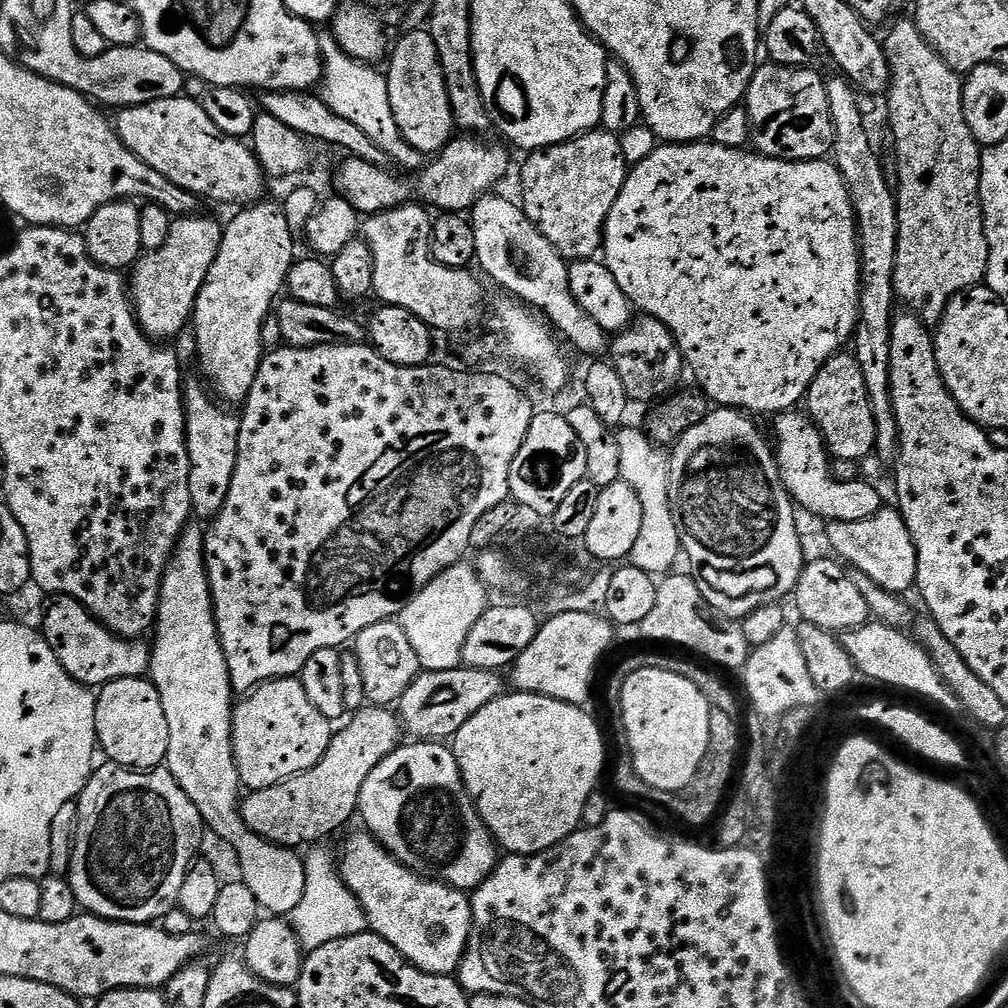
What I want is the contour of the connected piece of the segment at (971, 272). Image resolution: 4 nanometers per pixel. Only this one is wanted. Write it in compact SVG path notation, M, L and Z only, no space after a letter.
M897 19L891 25L893 28L889 30L888 37L883 37L882 40L888 65L892 68L892 79L886 93L888 124L892 127L892 136L896 139L896 152L900 155L900 169L897 170L896 176L894 172L894 195L896 209L898 210L898 254L894 258L894 290L896 291L896 299L901 305L911 309L925 324L935 326L939 324L950 298L954 298L954 294L965 292L968 288L977 287L987 274L988 244L983 226L983 202L980 200L980 155L982 146L976 141L974 134L970 134L970 126L966 126L966 114L962 110L964 81L961 73L954 71L950 66L946 66L946 62L929 46L924 35L918 30L915 19L899 20Z

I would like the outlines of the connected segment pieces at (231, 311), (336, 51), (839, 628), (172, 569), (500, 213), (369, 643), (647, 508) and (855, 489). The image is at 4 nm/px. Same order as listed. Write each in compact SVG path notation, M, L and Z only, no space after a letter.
M257 202L237 211L240 213L226 224L218 258L214 258L214 266L210 266L210 274L206 274L206 282L202 282L202 290L196 299L194 327L198 368L204 371L205 381L212 380L211 391L228 406L243 405L250 394L250 386L254 386L254 378L258 378L258 366L266 352L262 342L262 322L266 322L274 305L281 299L288 283L288 271L298 256L297 241L287 225L283 207L279 203L264 203Z
M321 31L319 37L320 55L324 66L322 99L328 103L330 110L334 110L334 114L339 114L342 118L349 119L358 130L365 131L370 137L370 142L381 147L394 164L400 164L410 170L409 172L423 169L428 161L427 155L415 150L402 138L401 130L398 128L394 112L390 107L387 77L381 71L379 73L374 69L377 67L345 54L331 31Z
M839 559L812 560L804 569L799 569L796 577L796 590L794 601L796 608L800 611L800 620L806 624L822 626L822 630L839 634L860 628L869 623L870 613L866 606L866 598L850 582L848 568Z
M189 523L184 533L180 535L180 539L176 542L176 551L173 552L171 560L168 562L168 569L164 572L162 578L162 586L160 587L160 608L156 612L156 622L154 625L154 637L156 641L151 641L150 651L152 653L152 667L150 669L150 679L152 684L158 690L158 698L162 698L162 710L166 714L166 726L170 726L170 746L168 747L168 758L166 767L169 774L178 782L178 786L182 786L182 790L186 794L186 798L190 798L190 802L194 802L194 806L198 810L198 814L204 820L205 829L219 834L226 842L234 846L238 852L238 862L242 866L242 881L250 888L251 893L257 899L261 909L265 913L271 914L276 918L287 917L303 900L303 892L306 890L306 868L305 861L302 859L299 851L283 848L280 844L270 842L266 838L262 838L258 834L254 834L254 830L250 830L244 821L244 813L242 811L242 785L240 775L238 774L238 766L234 758L234 750L232 749L232 714L234 711L234 693L232 691L232 683L230 682L230 674L226 666L226 658L224 651L220 645L220 635L216 629L216 615L212 609L212 591L210 590L210 582L208 581L208 571L204 565L204 534L205 529L199 528L199 523Z
M496 195L484 196L470 210L476 251L475 263L480 264L481 270L498 287L505 288L509 297L543 314L547 323L565 341L568 339L582 355L590 356L589 358L603 357L610 348L609 333L605 332L594 318L590 318L574 300L568 277L569 261L565 260L562 254L558 254L550 238L546 238L542 230L538 230L538 226L530 222L530 218L517 201L515 204L504 196Z
M383 620L374 622L374 626L366 626L366 630L362 630L356 636L354 651L358 658L358 666L362 666L366 701L372 706L399 705L402 694L410 690L410 684L422 671L418 654L414 654L414 646L410 646L410 638L406 638L406 630L402 630L402 626L396 620Z
M621 427L616 432L618 446L622 453L620 478L625 480L638 494L642 501L642 530L638 533L638 542L630 557L631 567L648 572L653 578L671 573L676 559L681 559L682 549L678 538L678 526L670 506L670 456L663 447L654 443L644 430L639 427Z
M789 410L779 413L775 417L776 420L776 440L774 436L774 451L776 454L776 462L780 465L780 473L782 474L782 482L786 486L786 490L792 496L793 501L801 509L804 508L812 516L821 516L824 522L846 522L847 524L857 524L863 520L868 520L872 516L877 516L882 507L880 501L880 492L870 485L864 484L863 479L854 482L838 482L832 476L832 466L830 463L830 453L824 444L822 434L816 429L816 425L812 423L807 415L801 414L799 411Z

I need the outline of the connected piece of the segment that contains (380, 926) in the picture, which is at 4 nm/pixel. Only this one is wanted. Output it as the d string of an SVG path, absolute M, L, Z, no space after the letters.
M359 830L344 844L344 853L338 856L339 877L360 900L371 931L390 942L414 967L435 976L452 976L464 960L468 936L472 933L472 901L461 889L451 888L438 880L419 876L402 862L398 862L374 839L371 832Z

